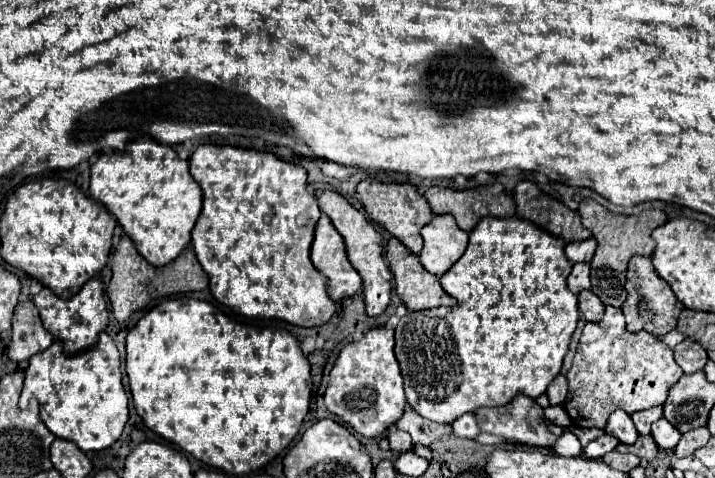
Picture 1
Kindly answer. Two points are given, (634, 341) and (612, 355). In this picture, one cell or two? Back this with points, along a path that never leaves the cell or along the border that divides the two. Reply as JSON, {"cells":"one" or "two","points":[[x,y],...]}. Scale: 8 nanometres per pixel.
{"cells":"one","points":[[620,343]]}

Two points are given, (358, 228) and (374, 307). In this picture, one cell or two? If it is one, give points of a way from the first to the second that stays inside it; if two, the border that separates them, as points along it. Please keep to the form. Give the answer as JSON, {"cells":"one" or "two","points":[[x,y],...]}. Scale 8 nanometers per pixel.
{"cells":"one","points":[[363,255],[373,263],[373,291]]}

